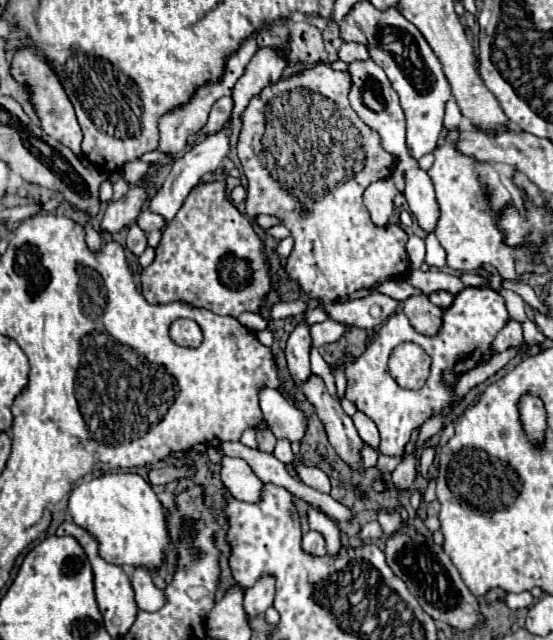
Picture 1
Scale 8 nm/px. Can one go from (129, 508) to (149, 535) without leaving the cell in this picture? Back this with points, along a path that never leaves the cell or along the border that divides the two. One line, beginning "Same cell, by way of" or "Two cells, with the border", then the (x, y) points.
Same cell, by way of (140, 519)

